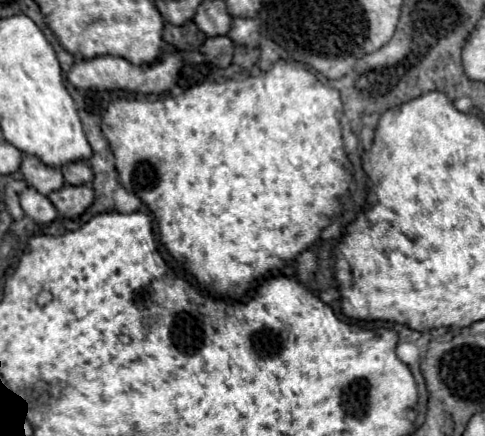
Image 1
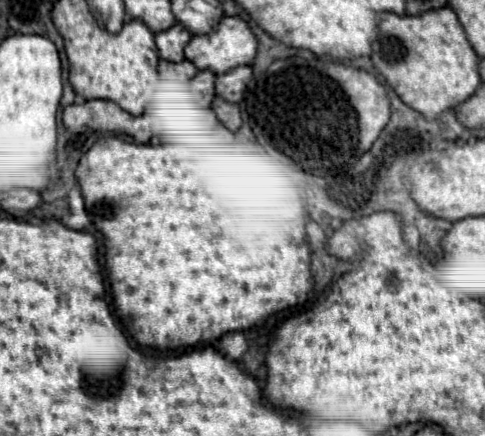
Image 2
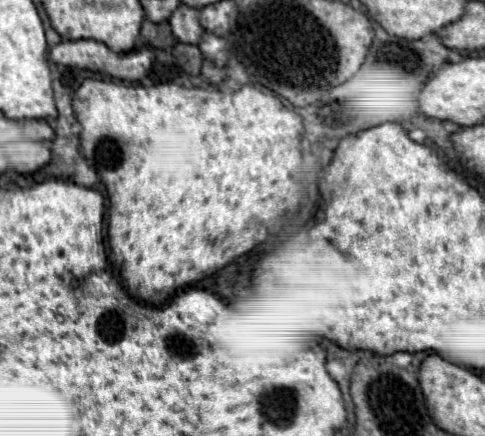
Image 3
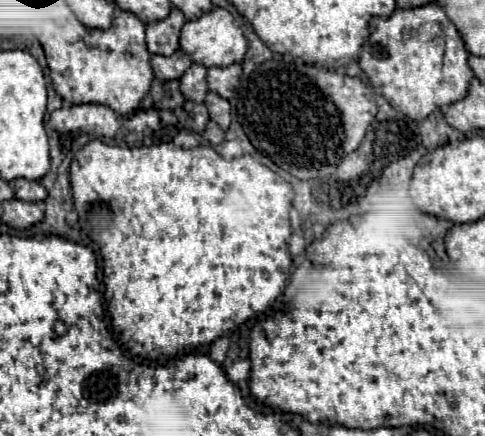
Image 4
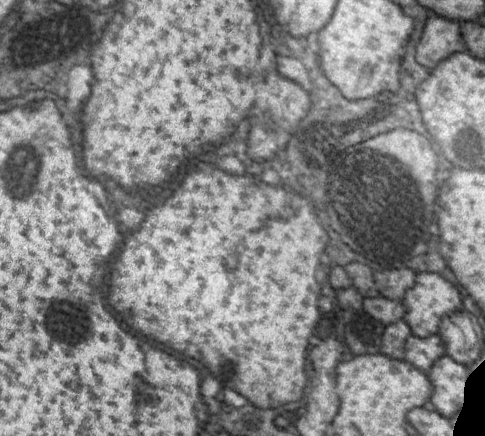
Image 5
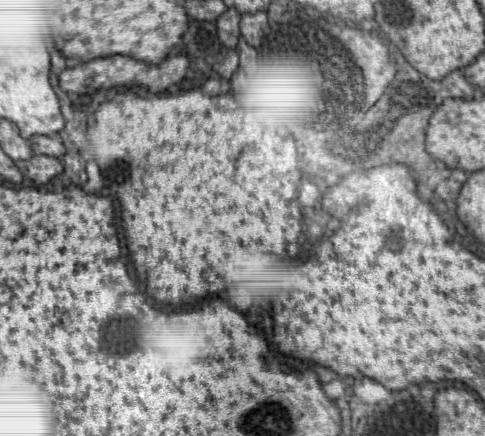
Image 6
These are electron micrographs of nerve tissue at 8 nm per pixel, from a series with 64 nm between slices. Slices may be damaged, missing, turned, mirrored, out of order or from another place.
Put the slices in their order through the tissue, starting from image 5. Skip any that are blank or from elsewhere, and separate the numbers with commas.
5, 2, 6, 4, 3, 1

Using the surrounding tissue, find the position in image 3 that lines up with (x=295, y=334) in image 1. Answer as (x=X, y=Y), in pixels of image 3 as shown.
(x=209, y=341)

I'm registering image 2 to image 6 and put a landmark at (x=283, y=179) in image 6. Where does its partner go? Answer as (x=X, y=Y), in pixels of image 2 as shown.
(x=292, y=224)

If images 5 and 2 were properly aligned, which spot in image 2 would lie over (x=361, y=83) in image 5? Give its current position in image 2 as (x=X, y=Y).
(x=419, y=169)

